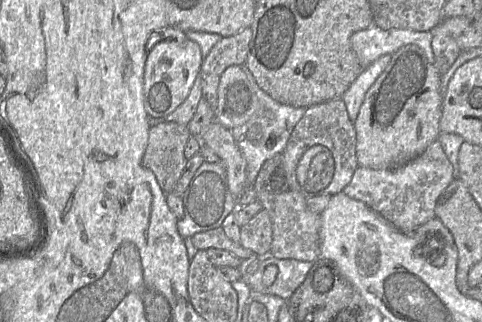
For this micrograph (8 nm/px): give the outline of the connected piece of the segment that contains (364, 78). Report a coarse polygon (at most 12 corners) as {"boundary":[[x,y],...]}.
{"boundary":[[391,55],[371,63],[342,96],[349,118],[357,119],[365,95]]}

